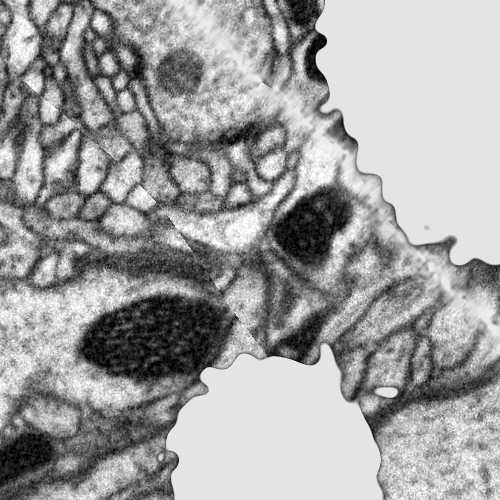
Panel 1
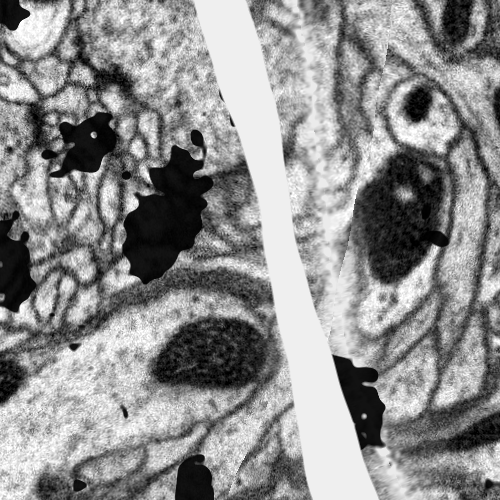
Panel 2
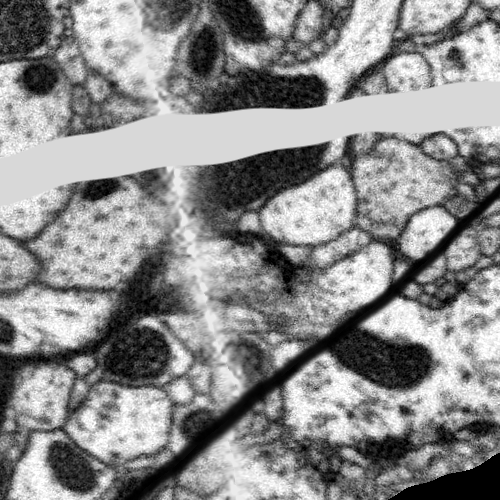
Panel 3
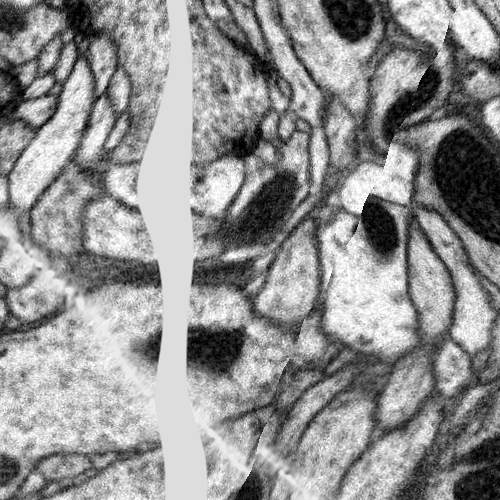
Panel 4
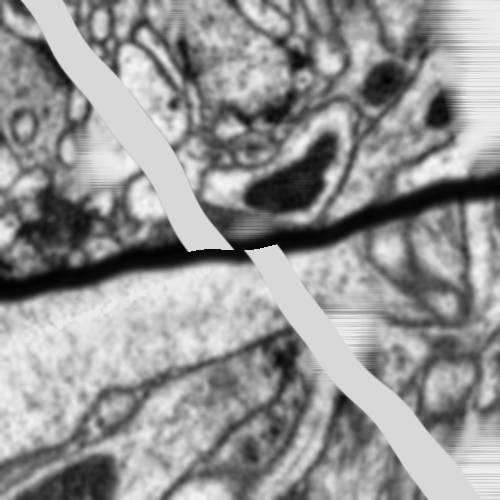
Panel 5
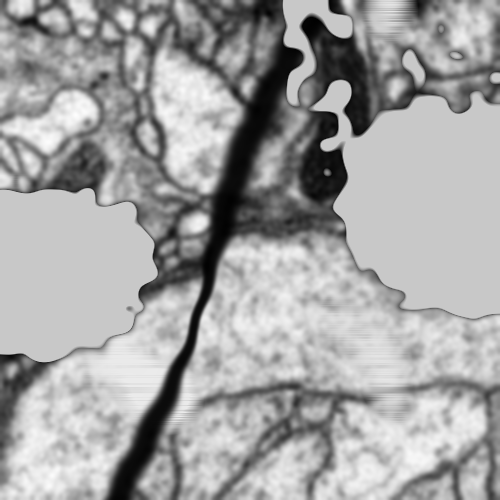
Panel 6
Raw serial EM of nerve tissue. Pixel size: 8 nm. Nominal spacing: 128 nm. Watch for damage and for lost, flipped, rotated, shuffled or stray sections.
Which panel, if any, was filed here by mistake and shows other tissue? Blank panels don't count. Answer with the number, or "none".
3

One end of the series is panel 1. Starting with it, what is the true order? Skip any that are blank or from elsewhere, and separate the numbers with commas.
1, 2, 4, 5, 6

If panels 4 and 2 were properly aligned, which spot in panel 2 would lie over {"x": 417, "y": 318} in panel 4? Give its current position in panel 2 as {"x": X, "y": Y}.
{"x": 440, "y": 294}

